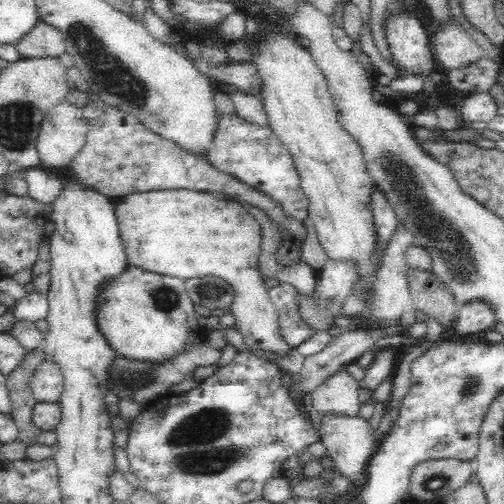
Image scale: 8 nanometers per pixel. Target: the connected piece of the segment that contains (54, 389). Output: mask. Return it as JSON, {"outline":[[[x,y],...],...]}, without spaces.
{"outline":[[[50,359],[38,361],[31,376],[29,387],[37,401],[59,400],[64,386],[64,375],[60,365]]]}

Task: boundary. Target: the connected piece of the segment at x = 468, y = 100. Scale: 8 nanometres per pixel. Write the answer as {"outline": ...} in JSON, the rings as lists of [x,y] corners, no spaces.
{"outline":[[[473,90],[467,93],[461,103],[460,119],[469,126],[471,122],[487,121],[498,115],[498,102],[488,90]]]}

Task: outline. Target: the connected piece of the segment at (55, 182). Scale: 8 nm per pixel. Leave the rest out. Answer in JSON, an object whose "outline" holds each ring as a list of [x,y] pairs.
{"outline":[[[42,165],[24,167],[19,173],[26,181],[27,195],[38,202],[48,205],[59,191],[59,179],[48,167]]]}

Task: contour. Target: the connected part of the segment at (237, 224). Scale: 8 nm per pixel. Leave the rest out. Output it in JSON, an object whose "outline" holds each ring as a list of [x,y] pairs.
{"outline":[[[147,190],[132,191],[114,200],[115,215],[119,226],[119,237],[123,243],[128,265],[142,267],[150,271],[186,280],[192,277],[214,275],[222,277],[234,286],[237,295],[231,305],[236,317],[235,330],[242,337],[244,351],[270,352],[274,356],[288,358],[299,354],[298,347],[282,336],[279,318],[265,293],[262,276],[257,271],[257,258],[260,253],[261,228],[258,221],[236,200],[224,198],[215,193],[197,190]]]}

